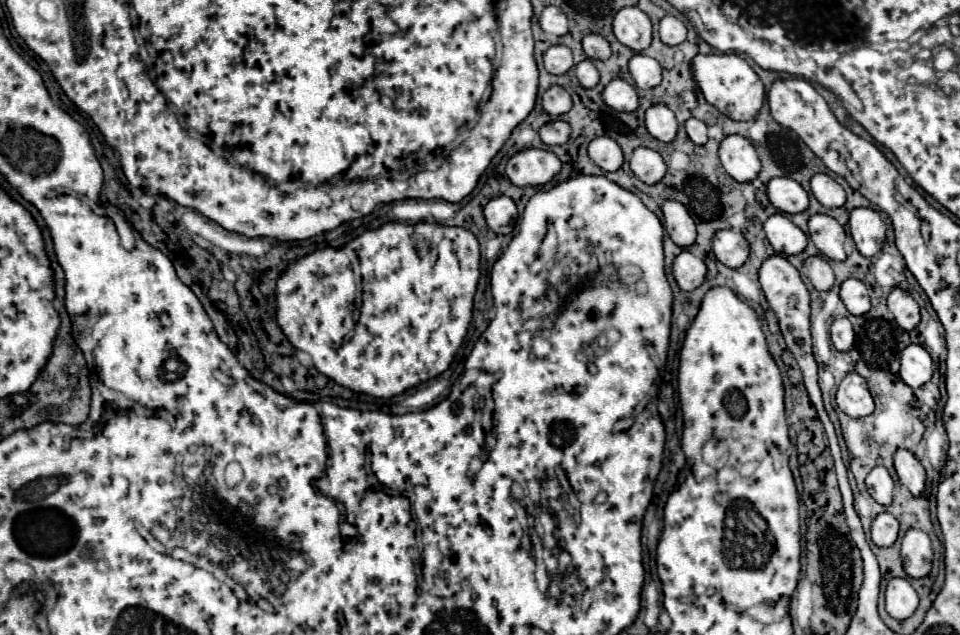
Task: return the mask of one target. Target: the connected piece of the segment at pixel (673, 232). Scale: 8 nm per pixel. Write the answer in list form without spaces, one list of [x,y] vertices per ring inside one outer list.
[[[664,201],[662,213],[664,213],[664,221],[666,221],[664,227],[666,227],[670,239],[682,249],[690,247],[696,241],[696,227],[694,227],[694,221],[692,221],[688,209],[678,201]]]

